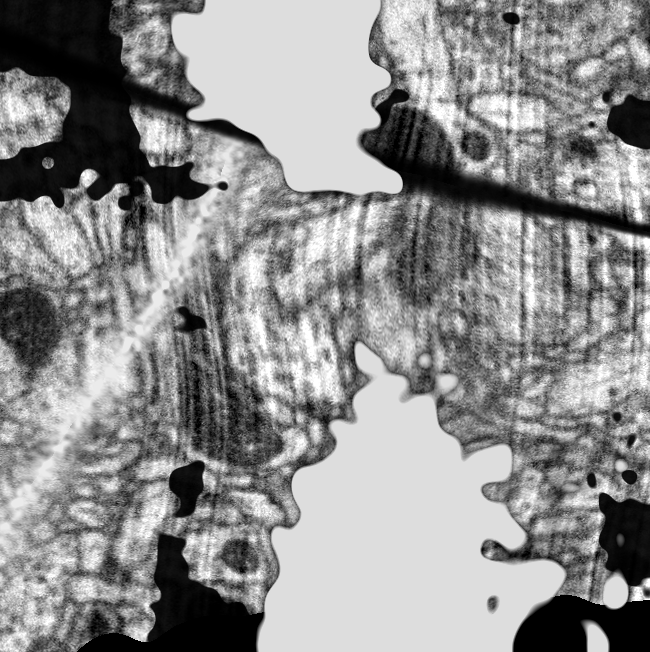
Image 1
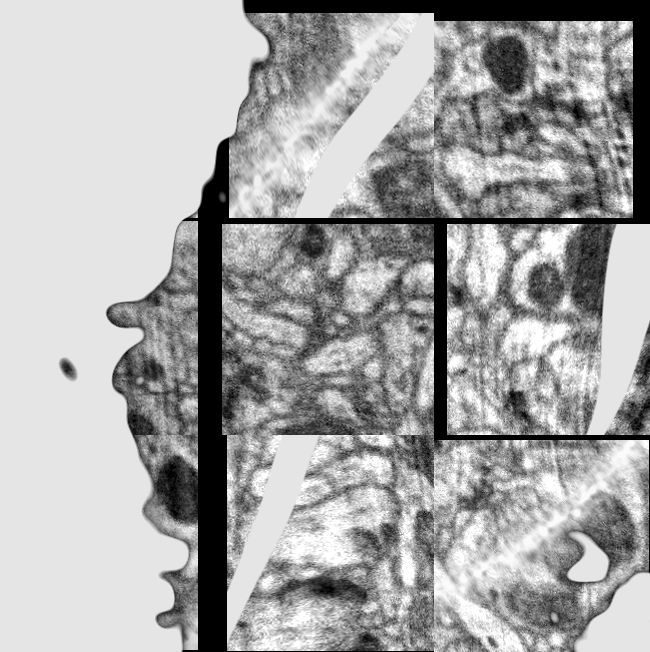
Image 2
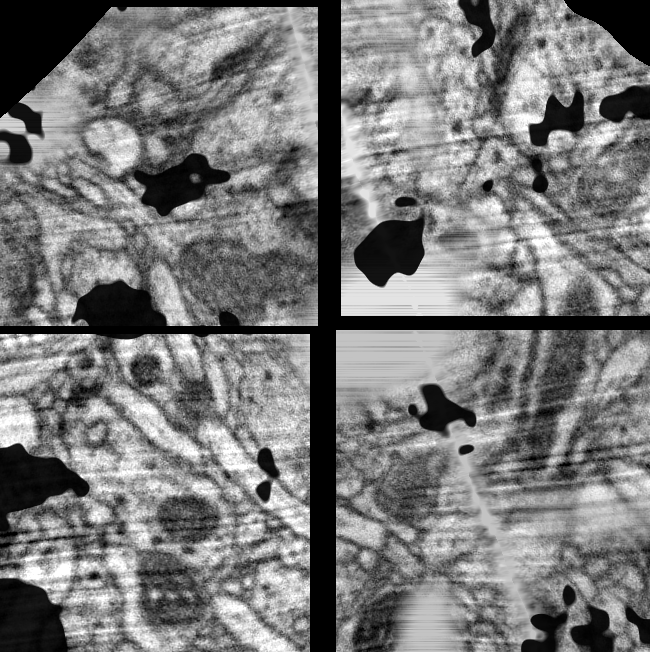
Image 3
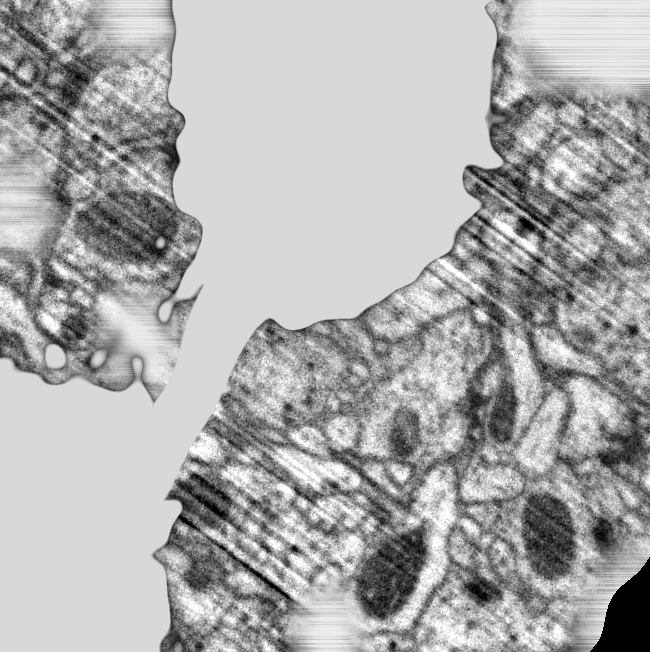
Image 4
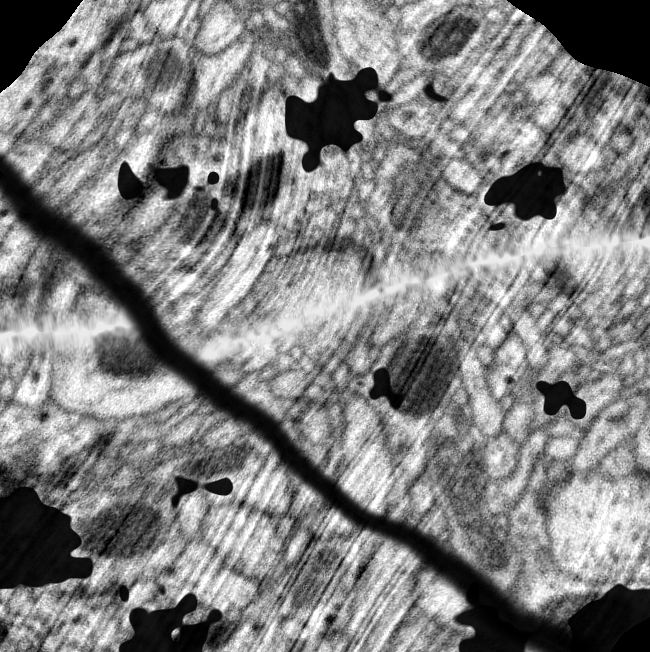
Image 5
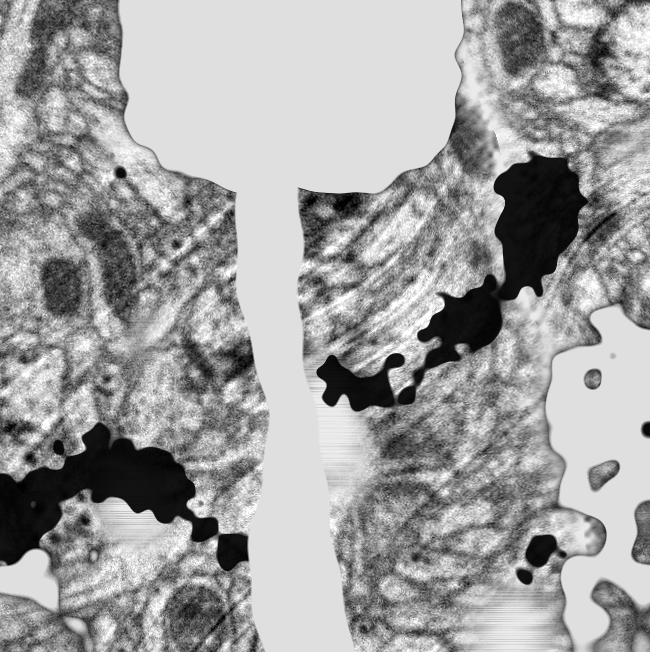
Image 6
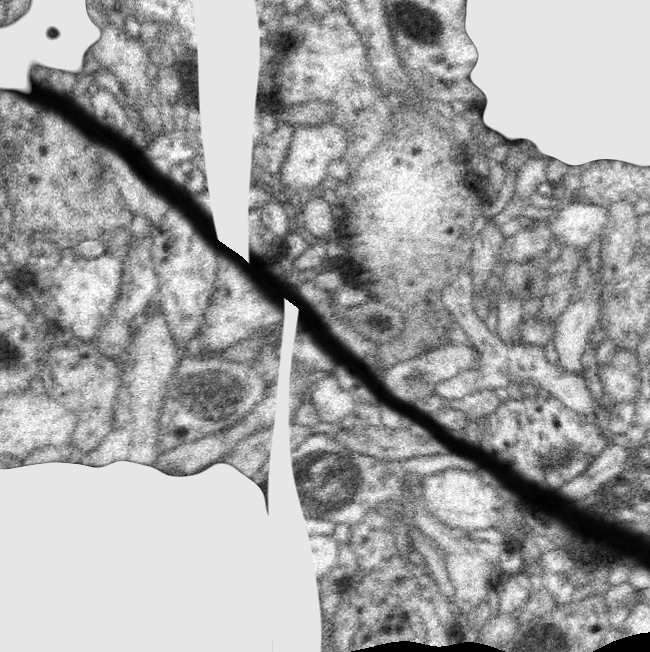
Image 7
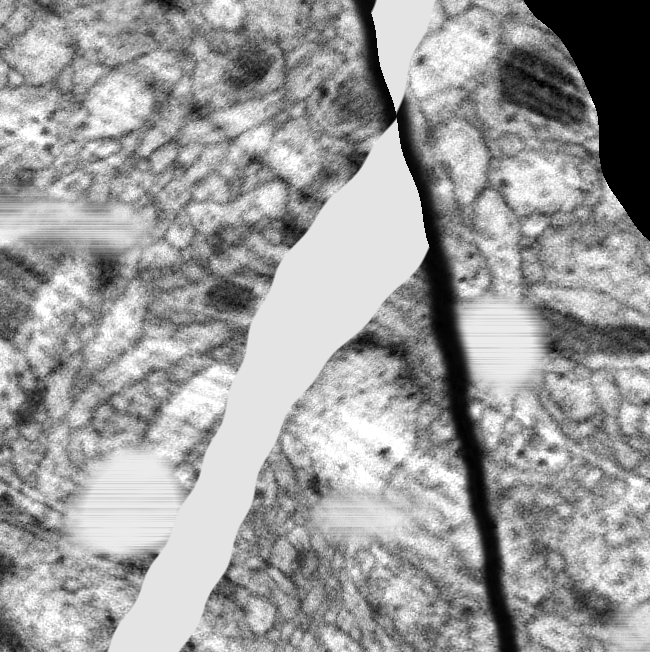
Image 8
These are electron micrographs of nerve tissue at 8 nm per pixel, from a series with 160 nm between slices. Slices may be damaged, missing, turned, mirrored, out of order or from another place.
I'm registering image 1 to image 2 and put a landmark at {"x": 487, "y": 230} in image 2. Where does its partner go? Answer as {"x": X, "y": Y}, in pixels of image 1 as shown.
{"x": 539, "y": 189}

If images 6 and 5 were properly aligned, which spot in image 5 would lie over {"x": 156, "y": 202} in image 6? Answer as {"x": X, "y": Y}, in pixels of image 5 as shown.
{"x": 129, "y": 390}

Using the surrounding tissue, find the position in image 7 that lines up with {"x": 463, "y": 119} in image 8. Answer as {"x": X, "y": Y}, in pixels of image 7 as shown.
{"x": 79, "y": 366}

